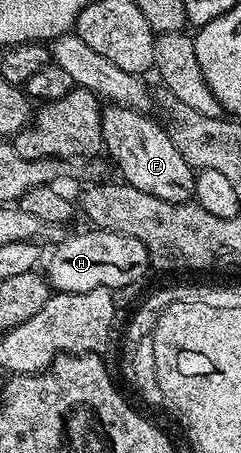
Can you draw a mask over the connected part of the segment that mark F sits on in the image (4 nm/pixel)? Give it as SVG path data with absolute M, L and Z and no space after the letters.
M105 105L100 119L106 154L120 165L119 177L128 185L138 188L138 192L150 192L150 196L158 196L158 200L193 201L197 171L184 159L182 152L178 152L171 133L148 116L129 106Z

